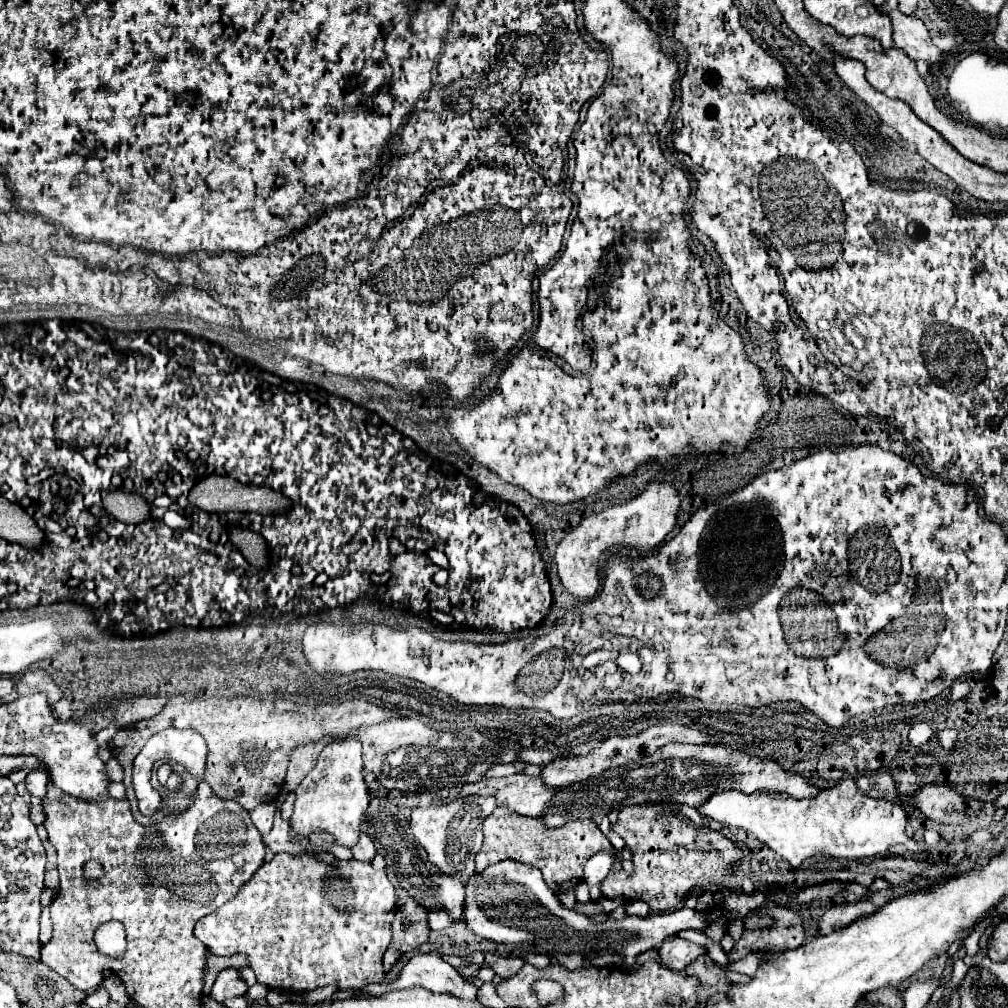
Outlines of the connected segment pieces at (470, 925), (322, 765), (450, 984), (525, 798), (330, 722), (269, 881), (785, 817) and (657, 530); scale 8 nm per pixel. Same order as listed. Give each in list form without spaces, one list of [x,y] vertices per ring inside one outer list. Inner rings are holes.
[[[501,860],[485,868],[485,872],[471,874],[465,882],[465,906],[463,920],[467,930],[475,932],[481,938],[499,942],[499,944],[527,944],[541,948],[543,954],[555,956],[557,962],[567,970],[579,970],[591,966],[589,952],[613,950],[623,956],[627,966],[633,966],[635,956],[647,952],[651,948],[659,948],[661,942],[669,936],[675,936],[681,930],[695,928],[705,930],[707,924],[721,916],[721,910],[703,914],[691,908],[679,908],[665,914],[651,914],[647,918],[641,916],[625,916],[623,920],[615,920],[607,914],[605,922],[595,922],[591,916],[565,908],[557,894],[547,888],[537,868],[521,864],[517,860]]]
[[[353,738],[335,740],[327,744],[317,760],[313,770],[303,778],[295,790],[295,808],[291,816],[293,834],[307,836],[313,830],[325,830],[335,836],[339,844],[351,848],[357,842],[359,826],[363,822],[363,812],[369,804],[369,790],[363,780],[363,760],[361,760],[361,742]]]
[[[435,952],[415,954],[403,964],[403,968],[399,970],[393,982],[383,984],[383,986],[369,986],[365,990],[381,996],[389,990],[403,990],[403,988],[413,988],[413,986],[423,986],[433,992],[461,994],[461,998],[469,998],[469,1000],[475,1000],[477,990],[479,990],[475,984],[467,984],[457,974],[457,970],[449,966],[447,962],[443,962],[441,956]]]
[[[513,774],[503,778],[485,778],[475,784],[465,784],[459,796],[495,796],[497,804],[507,806],[509,810],[523,816],[541,816],[551,798],[559,788],[547,786],[543,778],[529,774]]]
[[[175,694],[167,698],[161,714],[141,720],[137,724],[121,728],[111,746],[115,756],[125,768],[123,784],[127,786],[127,800],[131,802],[131,810],[137,810],[137,800],[131,782],[133,760],[145,742],[163,728],[195,728],[201,732],[209,746],[207,772],[204,780],[213,788],[213,792],[223,800],[235,800],[245,810],[253,810],[261,802],[273,802],[285,780],[285,770],[289,766],[289,756],[299,744],[319,742],[325,736],[345,738],[353,734],[361,726],[381,724],[393,718],[399,718],[397,710],[381,708],[369,700],[347,700],[333,704],[333,710],[309,710],[301,708],[301,704],[285,698],[269,698],[269,696],[211,696],[199,698],[191,694]]]
[[[305,852],[305,854],[277,854],[273,856],[271,862],[265,862],[247,882],[243,882],[239,886],[239,892],[227,900],[223,906],[219,906],[215,912],[203,916],[197,924],[193,934],[205,944],[209,946],[209,950],[217,956],[231,956],[231,954],[245,954],[249,960],[249,966],[253,968],[257,982],[261,982],[267,988],[281,988],[287,992],[305,992],[305,990],[315,990],[321,986],[337,986],[337,990],[359,990],[365,988],[367,984],[381,984],[385,982],[385,970],[383,970],[383,954],[391,942],[391,922],[397,910],[397,898],[395,898],[395,888],[389,882],[385,870],[375,870],[369,862],[359,862],[359,860],[339,860],[335,858],[333,864],[325,864],[323,860],[315,858],[313,854]]]
[[[843,780],[837,786],[823,790],[817,798],[797,800],[783,792],[757,790],[743,794],[737,790],[723,790],[713,794],[701,808],[701,816],[717,820],[725,826],[745,828],[767,844],[775,854],[799,868],[805,858],[815,854],[829,854],[841,860],[873,858],[887,852],[893,844],[903,844],[907,812],[901,804],[875,800],[857,790],[853,780]]]
[[[651,482],[643,494],[623,506],[605,508],[599,514],[585,518],[575,530],[571,530],[557,546],[555,562],[559,578],[569,594],[579,598],[591,598],[599,588],[599,558],[611,550],[623,554],[623,546],[633,546],[637,552],[649,552],[657,548],[665,536],[677,524],[679,494],[671,482]]]

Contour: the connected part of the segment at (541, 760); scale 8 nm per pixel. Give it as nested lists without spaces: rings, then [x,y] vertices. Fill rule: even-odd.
[[[527,748],[527,750],[523,750],[523,754],[517,756],[517,760],[531,762],[531,764],[541,764],[541,766],[553,762],[555,758],[557,758],[555,754],[551,754],[549,750],[543,750],[543,748]]]

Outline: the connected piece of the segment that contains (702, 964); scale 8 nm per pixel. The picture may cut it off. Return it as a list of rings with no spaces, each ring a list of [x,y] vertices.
[[[701,954],[699,958],[695,958],[687,968],[685,974],[689,976],[697,976],[703,984],[703,992],[699,992],[699,1000],[705,1002],[705,998],[725,992],[733,986],[733,982],[727,978],[729,970],[725,966],[715,964],[707,954]]]

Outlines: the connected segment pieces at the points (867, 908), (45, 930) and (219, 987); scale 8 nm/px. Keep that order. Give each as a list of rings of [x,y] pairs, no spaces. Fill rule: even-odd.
[[[869,900],[863,902],[845,902],[845,904],[835,904],[831,908],[825,910],[821,922],[819,922],[819,934],[831,934],[833,930],[847,926],[849,922],[855,922],[857,918],[871,914],[875,910],[875,906]]]
[[[42,907],[40,915],[40,934],[39,941],[42,945],[45,945],[52,936],[52,923],[50,920],[50,907]]]
[[[225,968],[219,972],[213,988],[211,988],[211,998],[217,1002],[223,1002],[227,998],[243,996],[247,992],[245,980],[237,974],[235,968]]]

